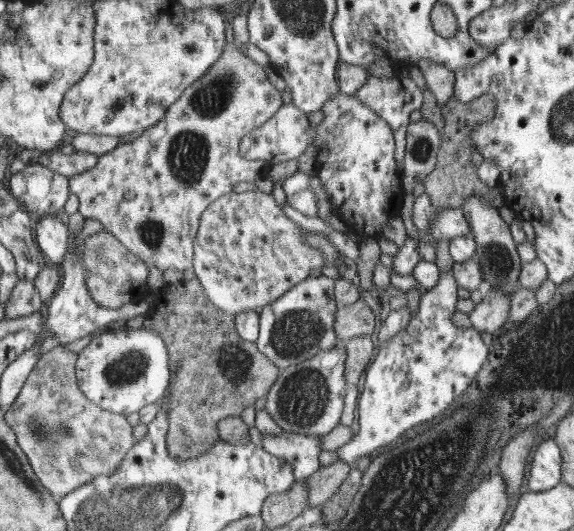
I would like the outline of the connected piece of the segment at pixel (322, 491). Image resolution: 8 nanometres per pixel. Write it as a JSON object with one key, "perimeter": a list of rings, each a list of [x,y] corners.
{"perimeter":[[[347,463],[331,464],[327,467],[321,467],[313,476],[307,479],[307,484],[311,486],[311,498],[307,501],[307,509],[315,506],[324,506],[326,502],[339,492],[343,481],[351,473]]]}

